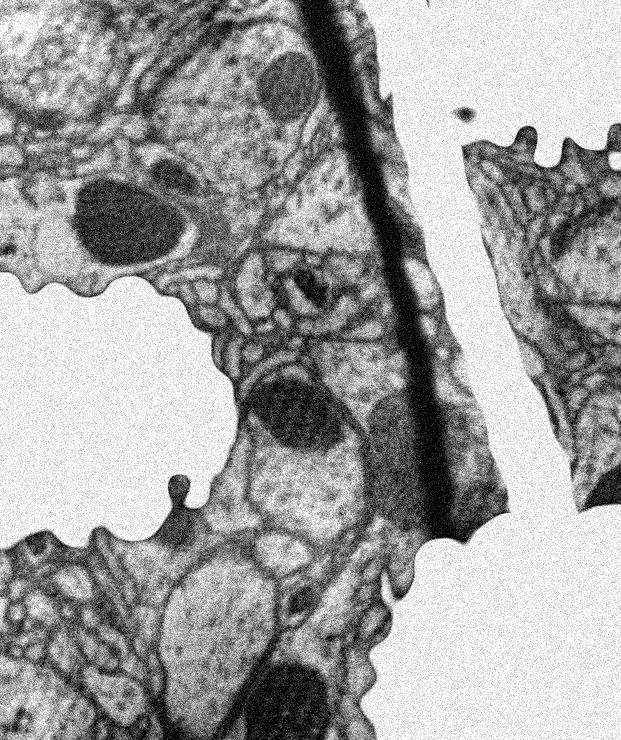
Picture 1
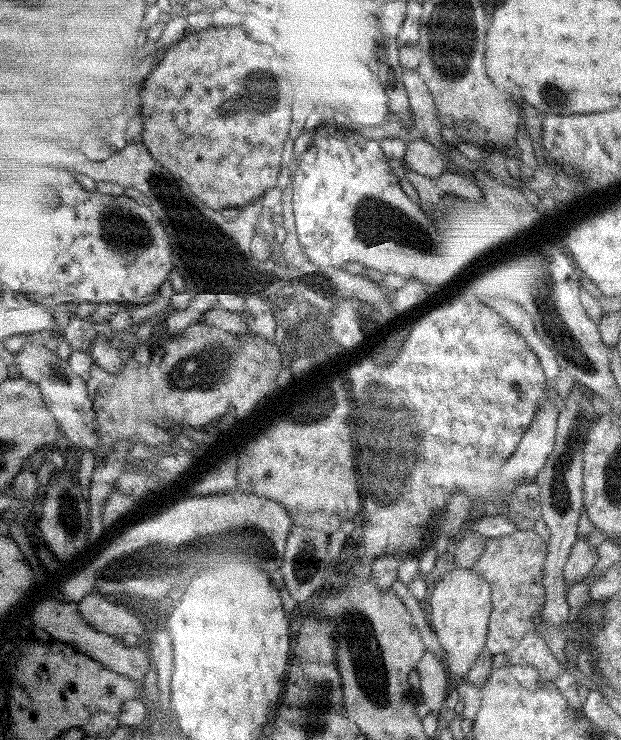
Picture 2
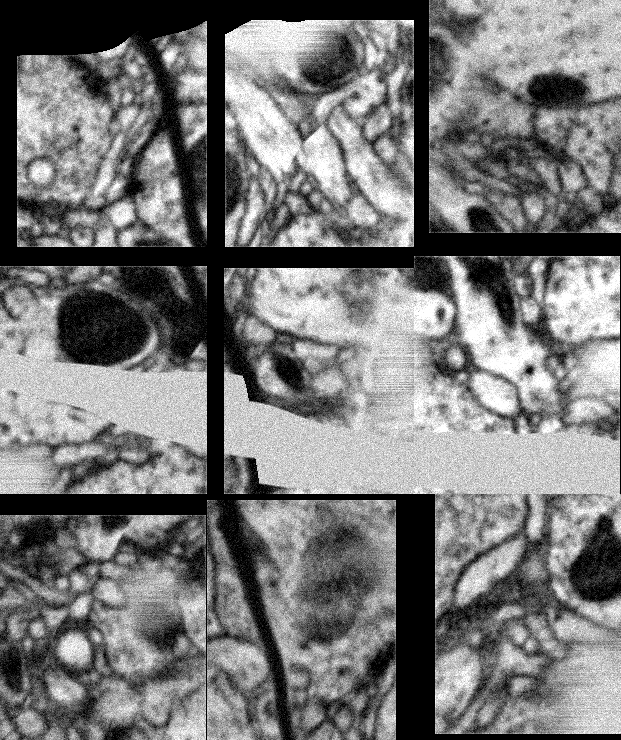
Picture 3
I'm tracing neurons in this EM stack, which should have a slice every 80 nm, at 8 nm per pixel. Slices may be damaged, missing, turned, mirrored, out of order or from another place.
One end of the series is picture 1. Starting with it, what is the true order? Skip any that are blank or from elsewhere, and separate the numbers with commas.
1, 3, 2

